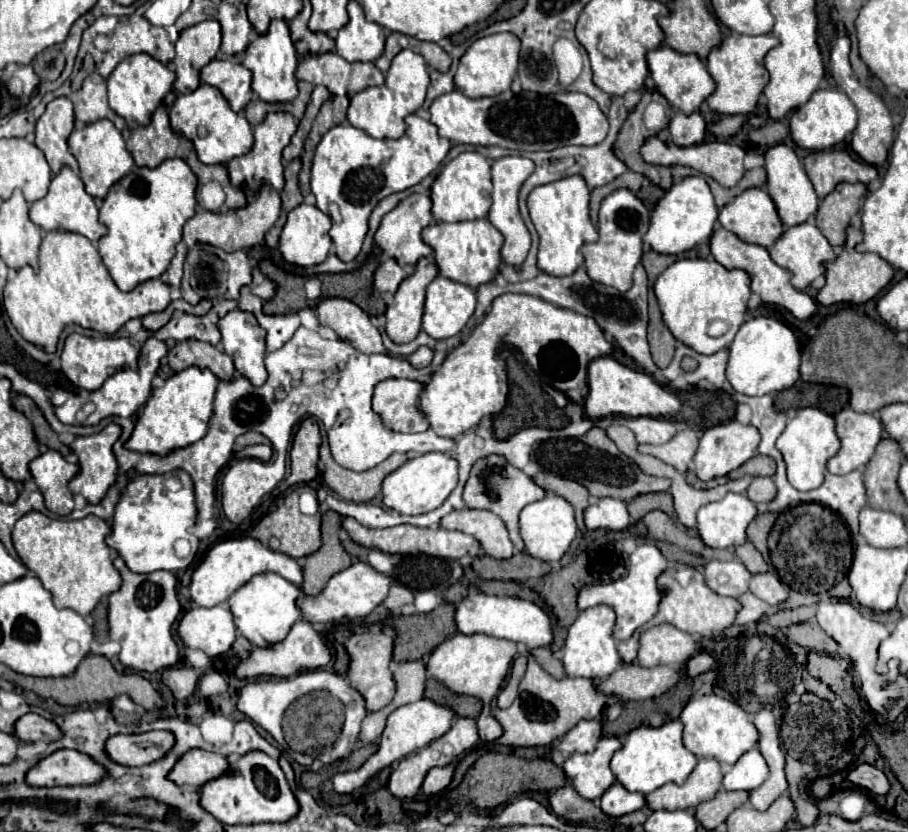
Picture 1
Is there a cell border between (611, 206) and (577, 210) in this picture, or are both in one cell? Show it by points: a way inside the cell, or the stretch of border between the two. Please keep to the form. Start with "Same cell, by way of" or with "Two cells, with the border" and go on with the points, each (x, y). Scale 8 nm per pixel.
Two cells, with the border (583, 267), (583, 265), (585, 264), (585, 258), (582, 254), (581, 249), (587, 243), (598, 242), (599, 234), (596, 226)

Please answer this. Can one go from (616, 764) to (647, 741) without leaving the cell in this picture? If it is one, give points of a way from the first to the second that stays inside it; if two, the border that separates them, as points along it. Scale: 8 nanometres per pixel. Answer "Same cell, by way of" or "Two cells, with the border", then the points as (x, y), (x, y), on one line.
Same cell, by way of (636, 762)

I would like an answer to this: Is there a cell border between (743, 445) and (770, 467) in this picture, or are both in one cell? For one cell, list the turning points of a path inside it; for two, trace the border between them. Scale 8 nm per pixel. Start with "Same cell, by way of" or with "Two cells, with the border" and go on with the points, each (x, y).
Two cells, with the border (734, 471), (750, 460), (750, 458), (757, 455), (757, 453)

